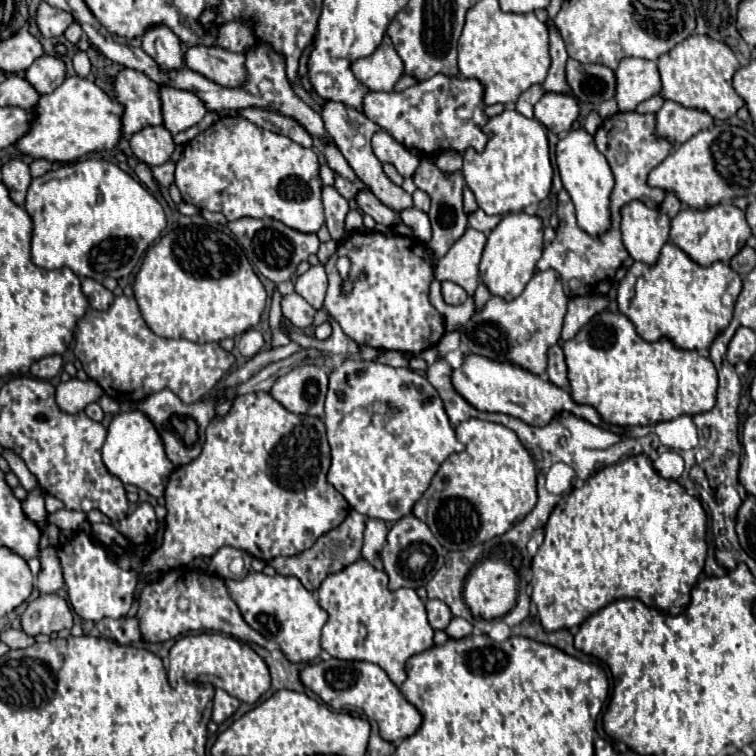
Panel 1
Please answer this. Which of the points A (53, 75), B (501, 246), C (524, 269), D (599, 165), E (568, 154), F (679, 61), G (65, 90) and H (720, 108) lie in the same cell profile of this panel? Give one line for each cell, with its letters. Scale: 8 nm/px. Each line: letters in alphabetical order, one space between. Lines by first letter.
A
B C
D E
F H
G

